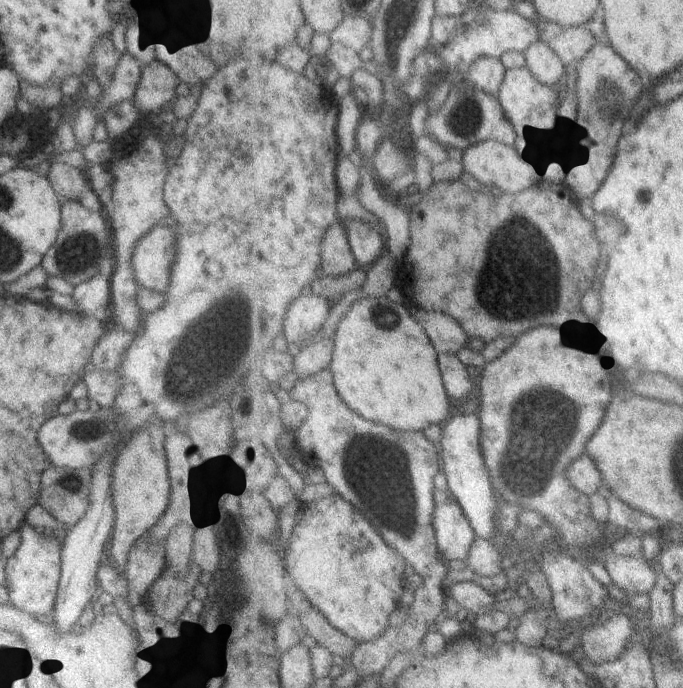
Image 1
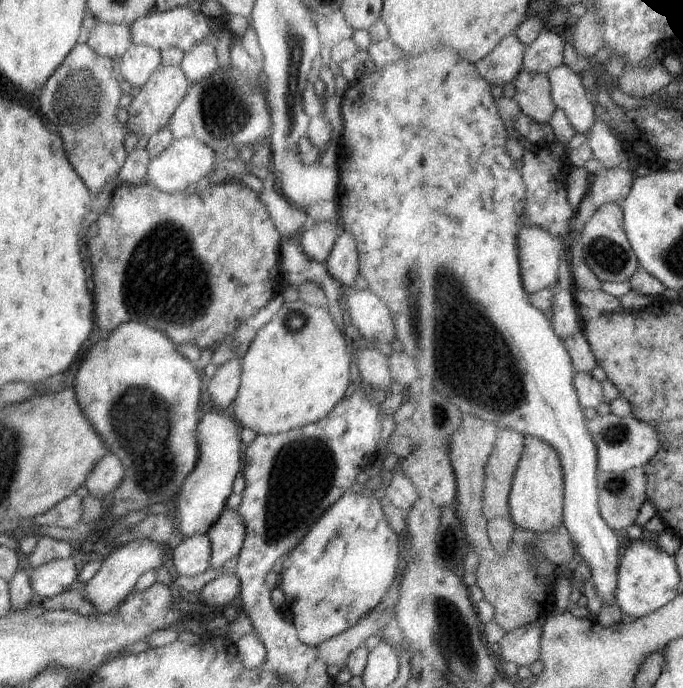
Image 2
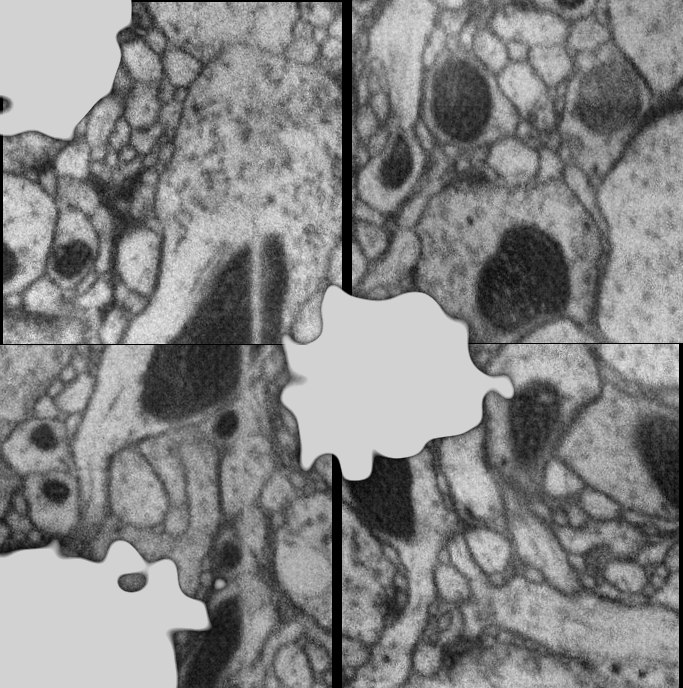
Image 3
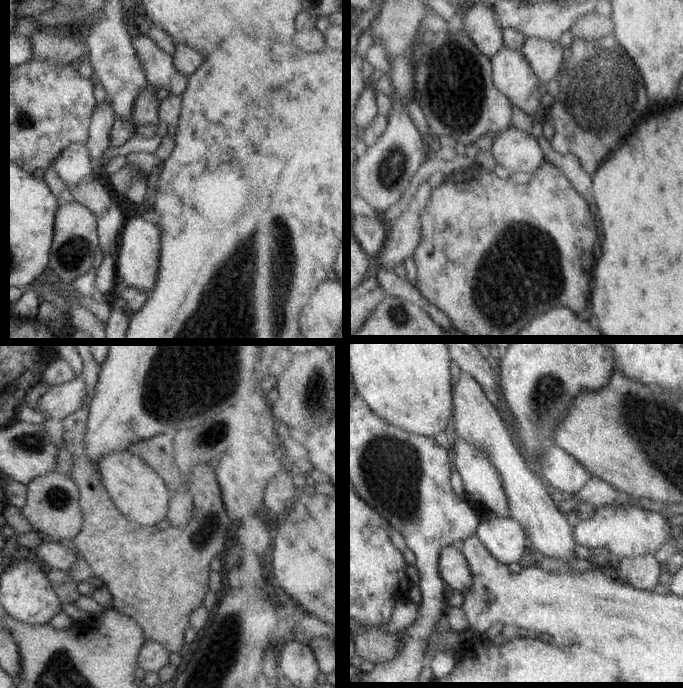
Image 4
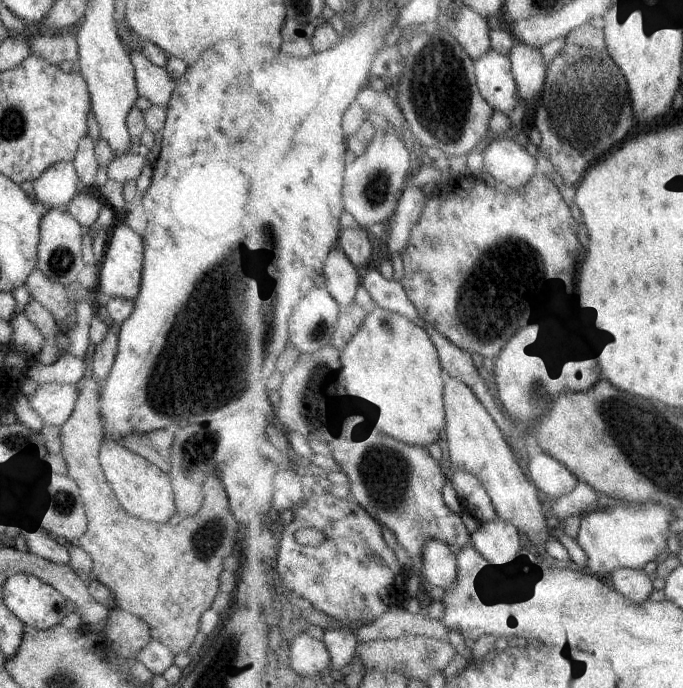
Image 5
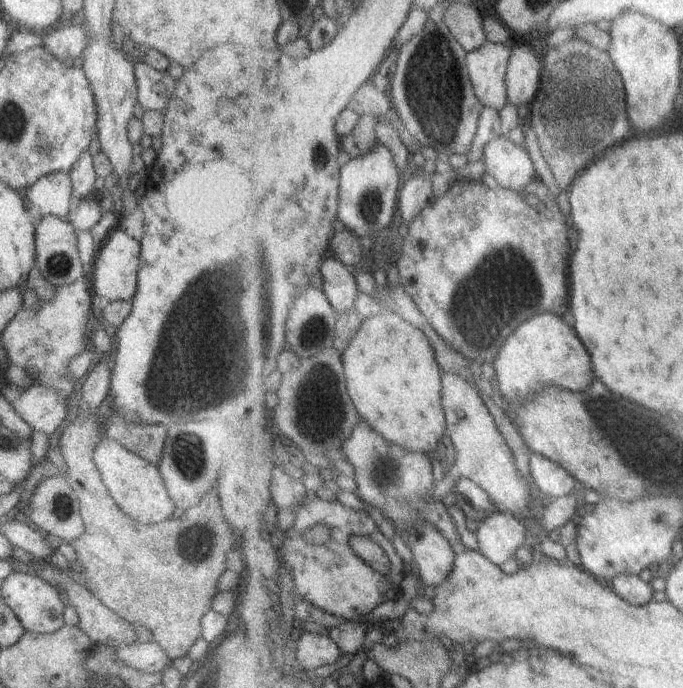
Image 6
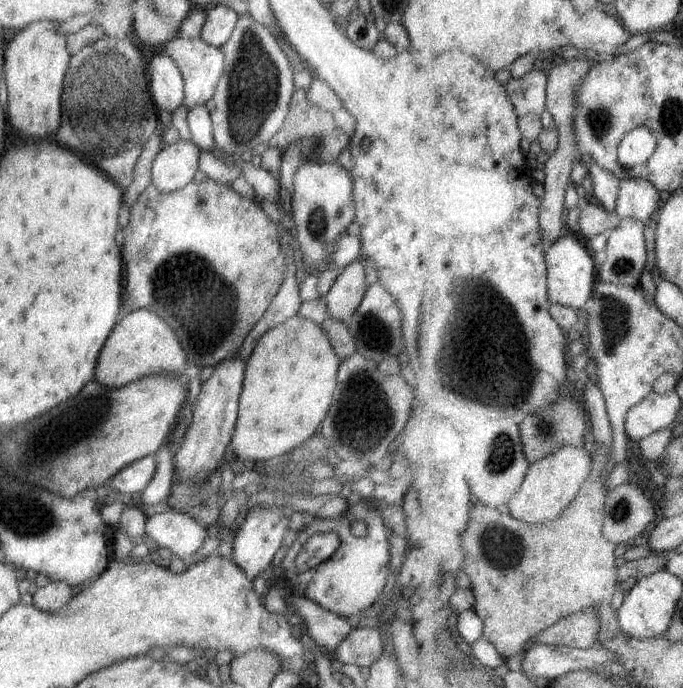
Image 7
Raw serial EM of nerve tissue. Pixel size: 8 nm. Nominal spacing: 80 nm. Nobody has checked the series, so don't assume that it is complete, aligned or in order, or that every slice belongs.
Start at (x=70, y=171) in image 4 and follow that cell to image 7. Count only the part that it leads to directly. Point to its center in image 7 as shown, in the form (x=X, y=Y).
(x=638, y=199)

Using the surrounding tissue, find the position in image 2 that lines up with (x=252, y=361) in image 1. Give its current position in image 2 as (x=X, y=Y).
(x=430, y=361)

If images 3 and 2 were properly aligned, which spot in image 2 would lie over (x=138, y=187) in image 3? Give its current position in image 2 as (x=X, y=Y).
(x=546, y=185)

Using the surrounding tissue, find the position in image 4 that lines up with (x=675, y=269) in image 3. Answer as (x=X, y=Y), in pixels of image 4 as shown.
(x=674, y=261)

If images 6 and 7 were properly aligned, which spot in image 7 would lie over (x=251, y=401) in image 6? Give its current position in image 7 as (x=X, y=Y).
(x=431, y=401)

